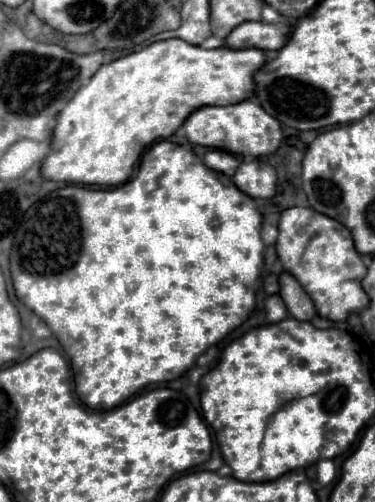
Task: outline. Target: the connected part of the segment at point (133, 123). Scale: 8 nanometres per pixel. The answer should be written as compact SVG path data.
M168 39L102 65L88 85L82 85L56 115L52 147L40 167L42 179L100 187L126 183L134 171L130 165L138 163L144 149L158 139L170 137L192 111L206 105L232 105L248 99L252 95L252 73L264 61L266 53L260 49L202 49L180 39Z

